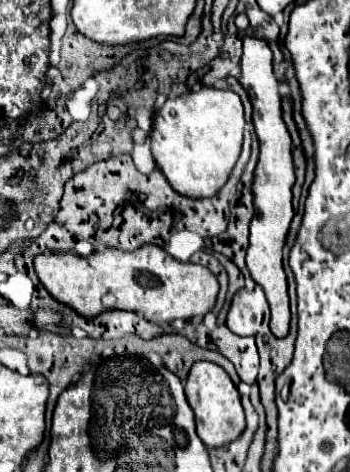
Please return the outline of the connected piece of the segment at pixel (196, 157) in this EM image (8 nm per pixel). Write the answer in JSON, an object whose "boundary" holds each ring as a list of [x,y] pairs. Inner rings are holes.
{"boundary":[[[203,86],[197,92],[189,92],[185,96],[177,98],[167,98],[165,104],[155,112],[153,118],[153,130],[149,134],[151,140],[151,154],[159,166],[159,170],[165,174],[169,184],[183,196],[189,198],[209,198],[217,194],[217,190],[227,182],[239,152],[241,152],[241,142],[243,142],[243,104],[239,94],[233,90],[219,90],[211,86]]]}

